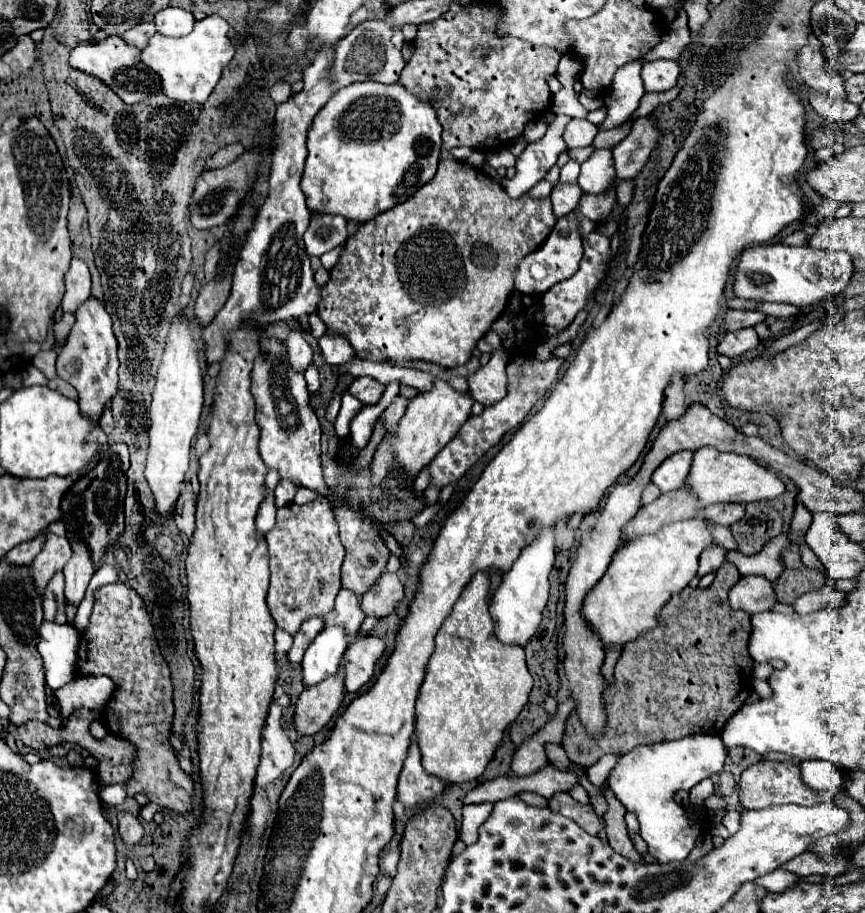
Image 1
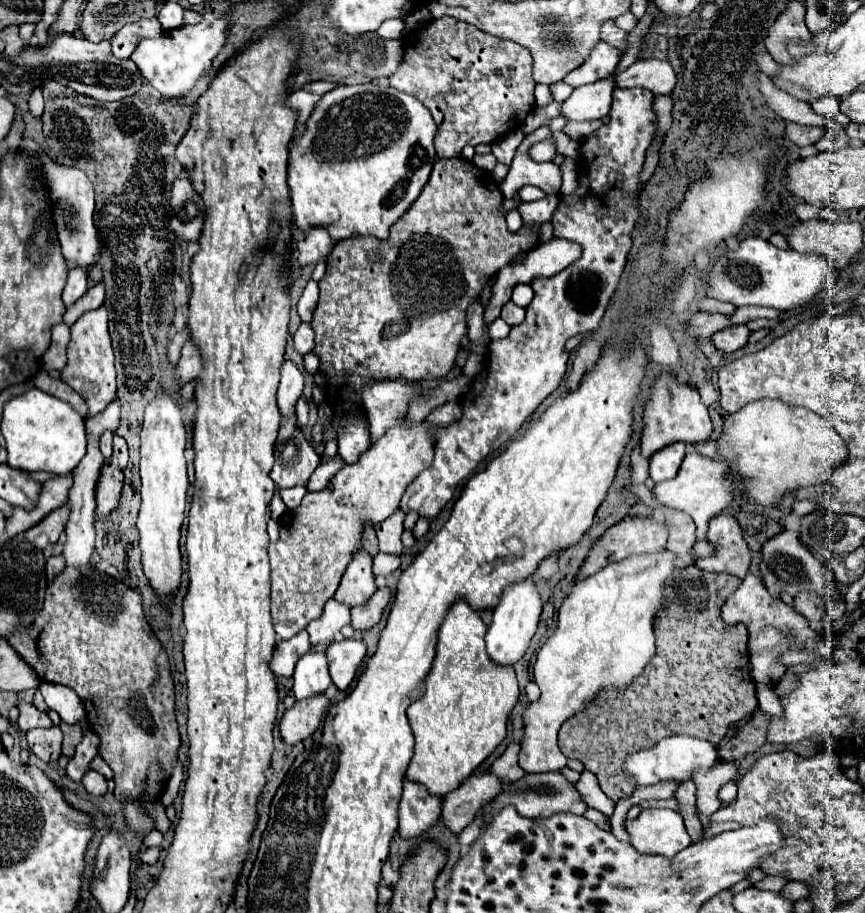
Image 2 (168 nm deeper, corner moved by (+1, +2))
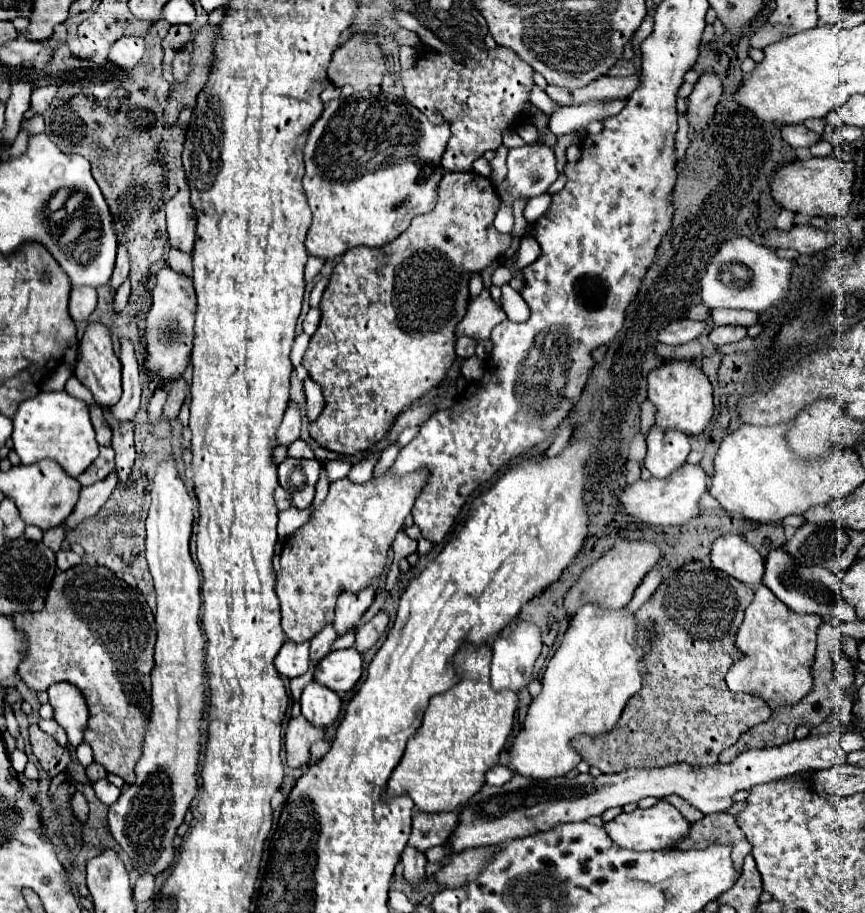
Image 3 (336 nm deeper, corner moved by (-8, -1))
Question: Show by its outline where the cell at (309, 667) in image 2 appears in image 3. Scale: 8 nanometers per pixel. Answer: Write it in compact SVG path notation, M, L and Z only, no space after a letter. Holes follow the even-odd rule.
M311 680L301 694L301 714L313 726L327 728L341 714L341 698L333 690L327 690Z

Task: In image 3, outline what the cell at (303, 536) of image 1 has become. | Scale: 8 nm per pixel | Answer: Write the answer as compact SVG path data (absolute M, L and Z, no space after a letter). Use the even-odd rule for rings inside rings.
M419 470L401 478L399 482L391 482L387 474L381 474L369 482L353 484L347 478L333 482L329 486L329 494L325 502L319 506L315 516L301 526L291 538L283 542L281 550L281 574L277 576L277 596L281 602L281 626L289 640L307 642L317 632L321 632L327 624L333 622L337 596L345 590L357 592L373 584L375 578L381 578L387 568L387 552L403 528L405 516L411 512L411 506L427 480L427 470Z

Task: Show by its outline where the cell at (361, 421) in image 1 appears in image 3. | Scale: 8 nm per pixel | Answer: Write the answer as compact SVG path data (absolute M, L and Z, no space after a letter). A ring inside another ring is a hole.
M327 462L325 466L325 474L327 474L327 480L329 482L337 482L341 478L345 478L351 470L351 464L341 464L341 462Z

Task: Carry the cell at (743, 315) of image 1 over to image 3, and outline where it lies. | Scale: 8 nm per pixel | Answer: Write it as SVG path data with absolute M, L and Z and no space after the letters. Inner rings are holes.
M679 320L679 322L671 322L667 328L663 328L659 332L659 342L663 344L685 344L689 340L699 338L699 334L703 334L707 328L705 322L693 322L693 320Z

